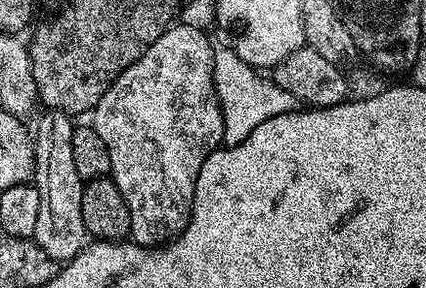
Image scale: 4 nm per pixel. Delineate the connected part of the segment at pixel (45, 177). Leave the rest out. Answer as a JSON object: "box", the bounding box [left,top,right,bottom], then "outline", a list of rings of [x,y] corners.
{"box":[33,111,89,262],"outline":[[[52,111],[50,114],[47,114],[47,117],[45,117],[43,121],[40,122],[39,129],[34,129],[33,132],[33,139],[35,141],[35,175],[33,177],[33,183],[41,194],[41,211],[37,217],[37,230],[35,231],[33,239],[35,244],[37,246],[41,246],[41,250],[45,250],[45,254],[49,254],[49,258],[53,258],[56,262],[66,262],[68,260],[72,260],[72,258],[75,257],[83,247],[85,247],[89,240],[87,231],[85,230],[85,222],[81,218],[81,194],[83,193],[83,185],[85,181],[83,178],[78,176],[76,165],[73,162],[72,139],[76,125],[73,121],[71,122],[71,120],[72,117],[68,115],[68,113]]]}

